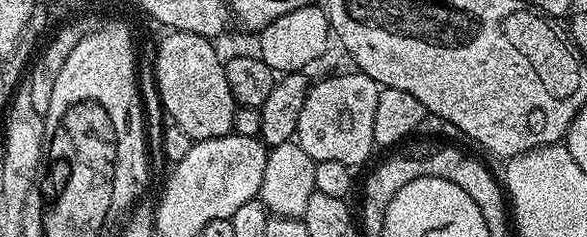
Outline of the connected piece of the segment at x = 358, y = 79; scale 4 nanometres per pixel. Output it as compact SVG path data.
M350 70L346 76L329 76L312 85L299 114L295 143L314 160L343 162L356 169L375 151L375 106L381 88L362 72Z

